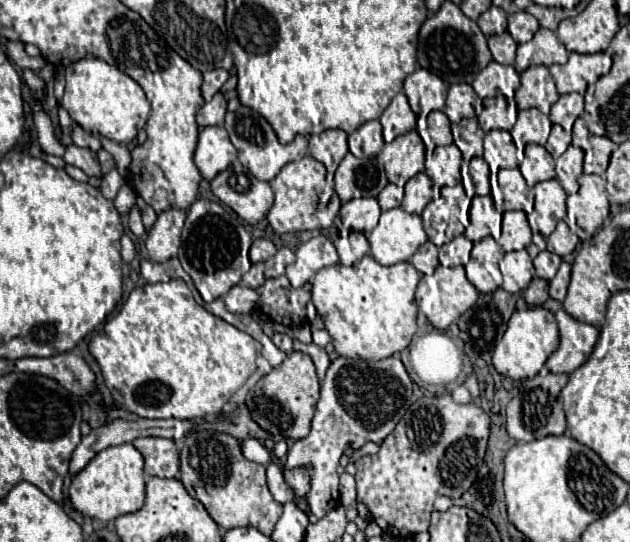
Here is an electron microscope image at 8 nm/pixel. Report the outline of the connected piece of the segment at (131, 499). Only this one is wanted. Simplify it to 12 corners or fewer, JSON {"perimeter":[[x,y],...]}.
{"perimeter":[[132,443],[100,451],[68,489],[74,509],[112,521],[144,505]]}

